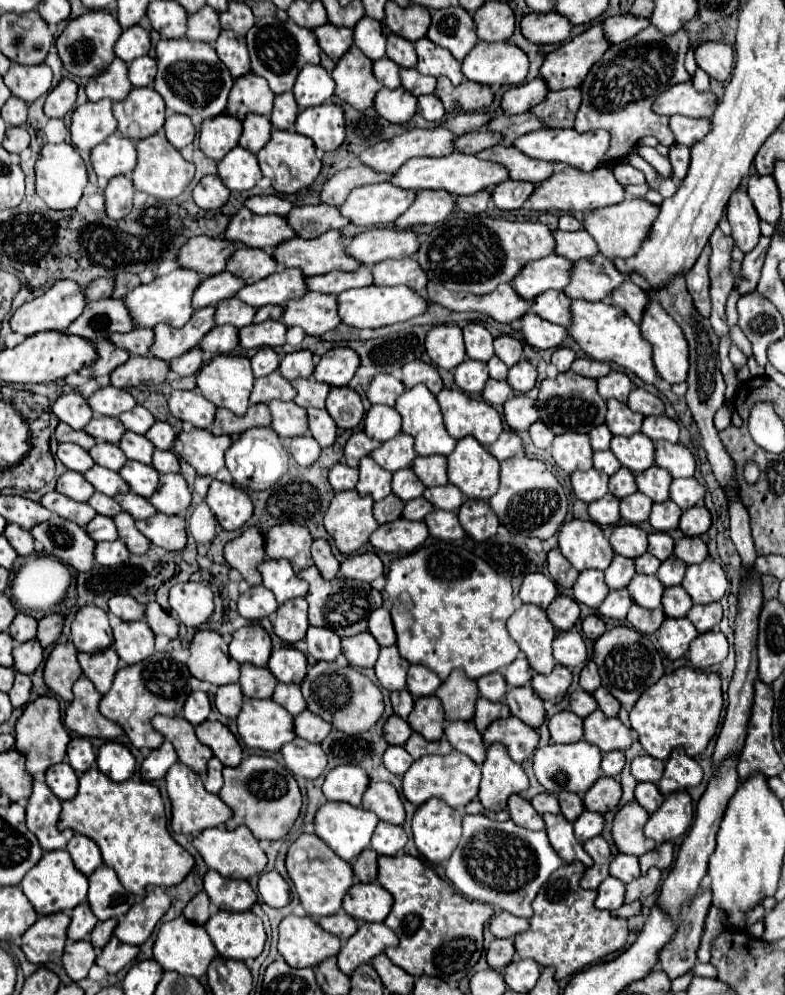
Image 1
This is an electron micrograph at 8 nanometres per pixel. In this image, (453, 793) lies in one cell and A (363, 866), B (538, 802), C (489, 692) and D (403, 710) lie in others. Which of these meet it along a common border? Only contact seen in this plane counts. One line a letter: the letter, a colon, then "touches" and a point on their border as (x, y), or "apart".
A: apart
B: apart
C: apart
D: apart

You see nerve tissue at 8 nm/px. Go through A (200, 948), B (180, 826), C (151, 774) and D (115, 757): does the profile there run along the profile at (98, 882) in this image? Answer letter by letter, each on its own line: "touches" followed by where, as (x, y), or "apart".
A: apart
B: apart
C: apart
D: apart

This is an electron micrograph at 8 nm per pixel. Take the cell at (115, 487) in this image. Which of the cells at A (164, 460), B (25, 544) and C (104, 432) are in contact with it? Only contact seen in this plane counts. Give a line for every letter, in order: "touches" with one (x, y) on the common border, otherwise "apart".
A: apart
B: apart
C: apart

